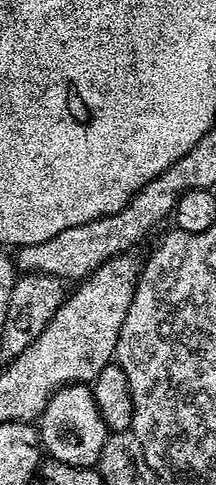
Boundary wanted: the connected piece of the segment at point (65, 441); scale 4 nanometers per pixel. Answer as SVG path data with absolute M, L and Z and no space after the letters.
M87 383L67 384L65 388L59 388L50 402L46 402L46 410L40 416L38 427L43 451L53 460L79 468L91 468L99 461L102 446L110 434Z

